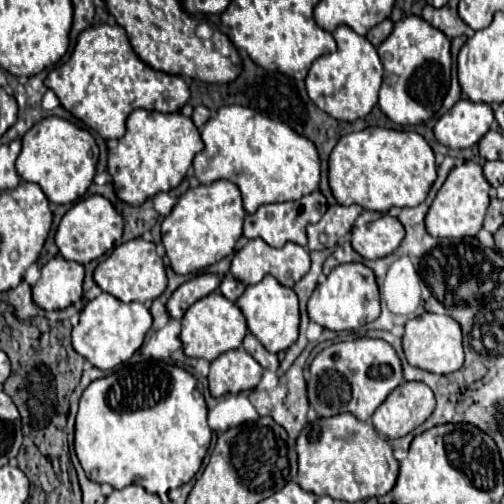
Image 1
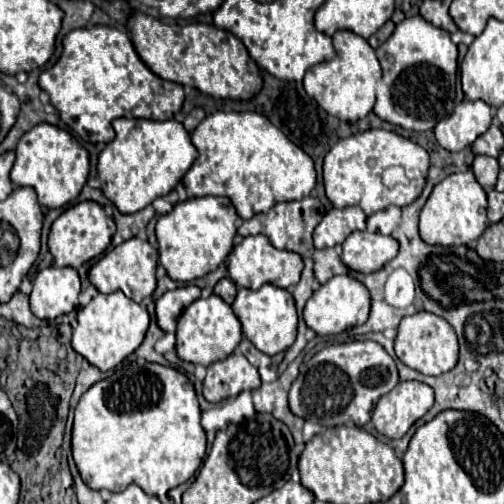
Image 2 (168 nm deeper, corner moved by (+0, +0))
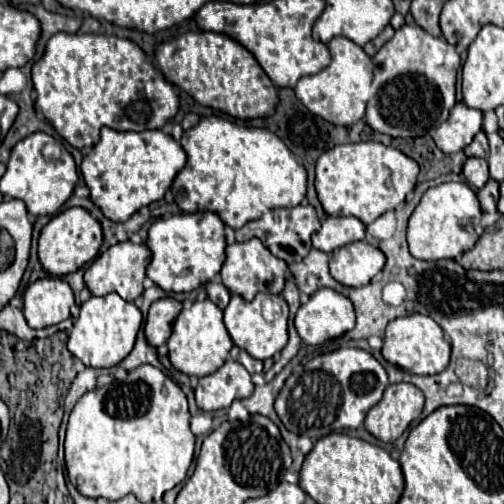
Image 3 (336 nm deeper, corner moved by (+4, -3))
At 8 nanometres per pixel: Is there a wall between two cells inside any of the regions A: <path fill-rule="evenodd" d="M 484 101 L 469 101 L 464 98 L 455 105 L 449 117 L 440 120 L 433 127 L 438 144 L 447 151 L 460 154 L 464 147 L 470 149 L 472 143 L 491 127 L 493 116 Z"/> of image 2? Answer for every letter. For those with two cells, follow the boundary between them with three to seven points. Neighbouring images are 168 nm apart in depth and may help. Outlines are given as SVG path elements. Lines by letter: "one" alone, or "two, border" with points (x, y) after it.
A: one

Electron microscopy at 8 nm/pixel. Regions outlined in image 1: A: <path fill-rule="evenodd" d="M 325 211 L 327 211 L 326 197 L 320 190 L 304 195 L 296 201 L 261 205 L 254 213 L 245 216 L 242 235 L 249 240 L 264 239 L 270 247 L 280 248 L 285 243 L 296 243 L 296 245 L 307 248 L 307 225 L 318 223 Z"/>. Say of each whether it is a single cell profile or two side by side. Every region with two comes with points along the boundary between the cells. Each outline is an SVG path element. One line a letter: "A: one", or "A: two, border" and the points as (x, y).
A: one

